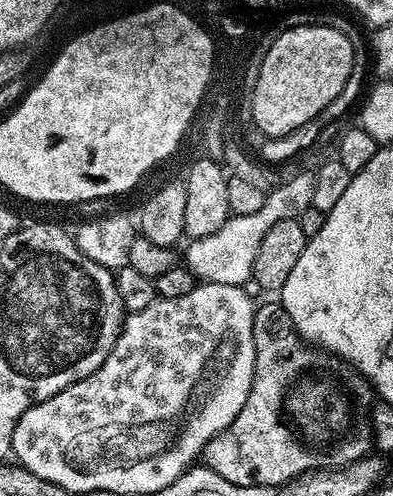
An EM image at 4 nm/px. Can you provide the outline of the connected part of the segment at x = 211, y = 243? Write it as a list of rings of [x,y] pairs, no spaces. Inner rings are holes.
[[[307,172],[307,174],[297,174],[294,178],[286,177],[279,186],[268,192],[263,200],[263,208],[259,208],[259,212],[255,212],[251,216],[232,215],[223,224],[223,228],[219,228],[219,232],[211,232],[211,236],[192,239],[188,243],[189,247],[186,248],[185,254],[183,250],[184,265],[188,266],[192,274],[200,279],[201,282],[231,284],[232,286],[242,287],[248,278],[253,277],[255,256],[259,256],[259,244],[263,244],[263,236],[267,236],[267,232],[271,232],[271,228],[275,228],[275,224],[279,224],[279,220],[298,219],[303,210],[312,205],[313,174]]]

